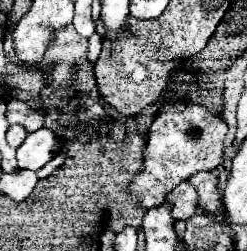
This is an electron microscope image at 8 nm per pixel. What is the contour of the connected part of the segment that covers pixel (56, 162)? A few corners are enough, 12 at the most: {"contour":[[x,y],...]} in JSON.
{"contour":[[57,155],[43,169],[37,171],[39,179],[49,177],[63,165],[65,155]]}

